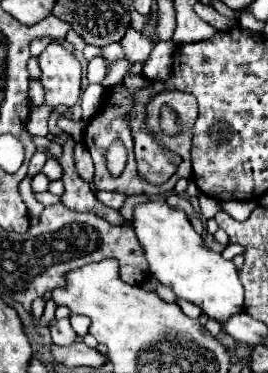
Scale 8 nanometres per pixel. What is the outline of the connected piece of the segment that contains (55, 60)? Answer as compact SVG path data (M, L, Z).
M53 41L37 59L43 71L45 103L51 107L73 107L81 97L81 65L77 57Z

